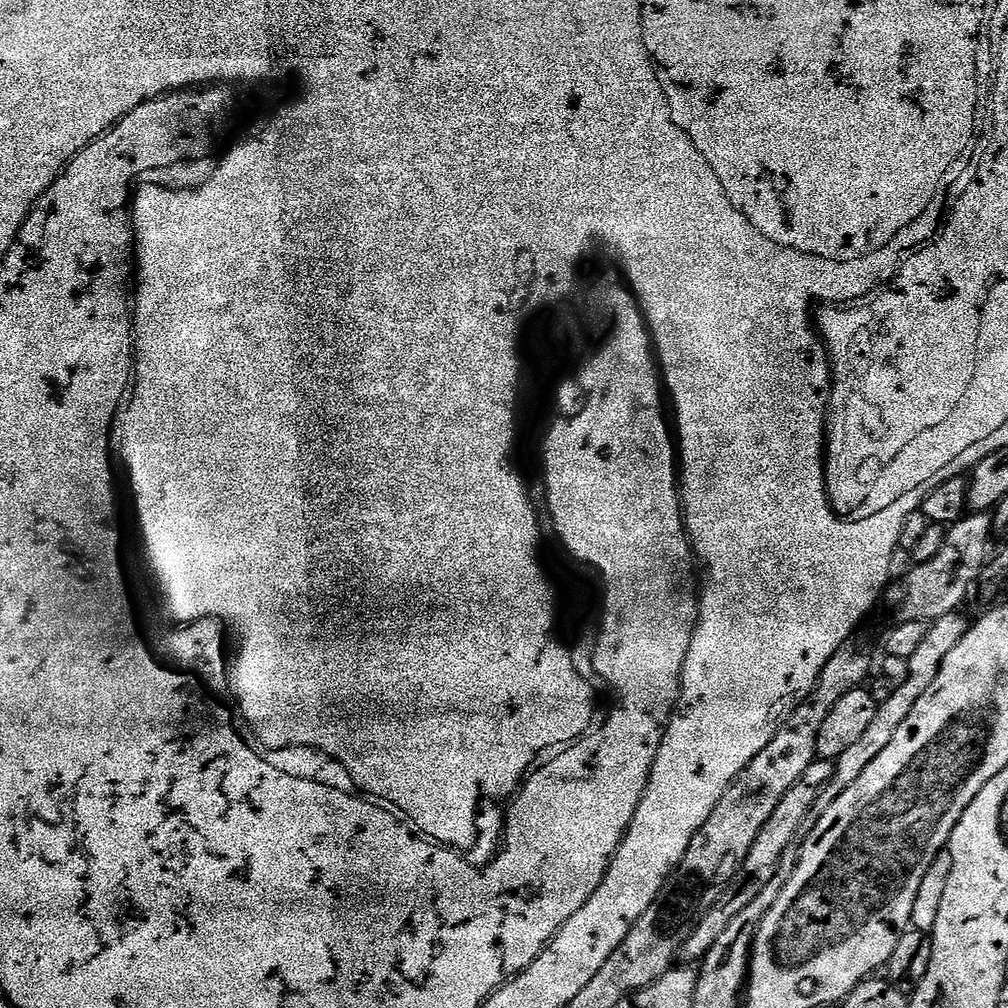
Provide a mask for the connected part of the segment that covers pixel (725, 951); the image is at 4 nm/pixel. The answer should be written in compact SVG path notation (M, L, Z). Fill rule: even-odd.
M790 850L780 859L779 874L761 890L758 898L754 898L754 902L750 902L750 906L746 906L746 910L739 912L734 918L734 922L730 922L730 926L726 926L722 938L718 938L718 942L714 942L714 946L710 946L710 950L698 964L697 988L694 990L694 996L700 996L700 992L704 992L704 980L720 980L720 976L728 976L728 984L732 984L732 976L736 976L736 989L740 993L745 991L748 979L748 962L752 958L752 940L761 927L760 919L768 911L771 913L777 907L778 901L786 888L785 878L794 870L796 858L797 853Z

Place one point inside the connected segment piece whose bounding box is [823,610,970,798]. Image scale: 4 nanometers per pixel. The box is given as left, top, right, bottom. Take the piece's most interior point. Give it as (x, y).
(943, 634)

